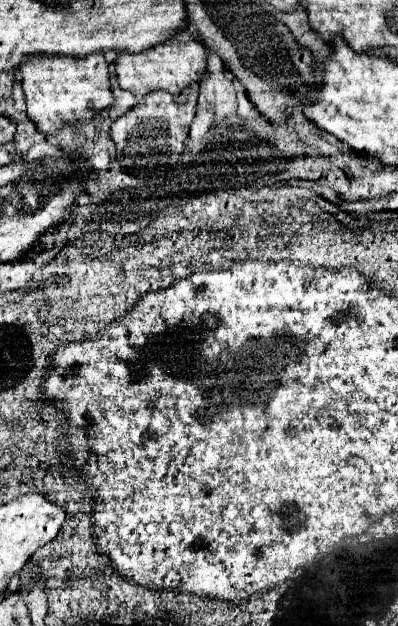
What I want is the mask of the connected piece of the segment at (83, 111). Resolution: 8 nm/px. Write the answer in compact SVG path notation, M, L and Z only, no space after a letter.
M102 52L84 56L84 60L72 60L72 56L28 56L24 64L20 64L20 74L28 116L44 134L54 134L64 122L90 120L98 110L114 104L108 62Z

